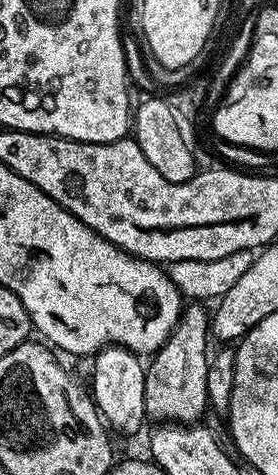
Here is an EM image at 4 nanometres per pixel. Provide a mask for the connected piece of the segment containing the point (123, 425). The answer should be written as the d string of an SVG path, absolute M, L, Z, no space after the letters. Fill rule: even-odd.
M115 344L96 352L91 362L93 362L93 371L89 389L104 422L113 431L115 429L125 435L135 434L144 421L147 421L148 416L145 409L144 362L131 350Z

